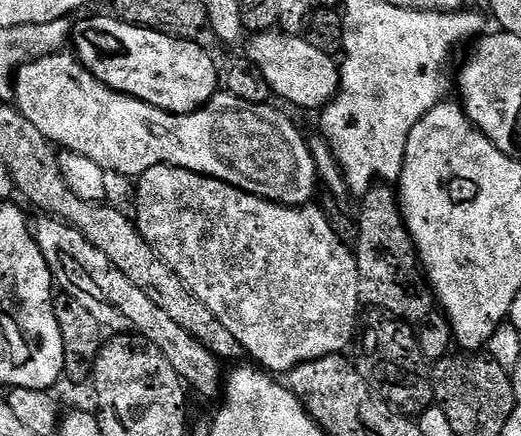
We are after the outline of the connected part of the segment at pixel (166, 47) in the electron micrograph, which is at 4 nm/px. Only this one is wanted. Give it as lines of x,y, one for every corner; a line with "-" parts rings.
116,16
85,18
73,28
75,57
105,86
158,106
169,114
190,114
206,106
218,93
218,63
197,40
172,38
142,26
132,26

